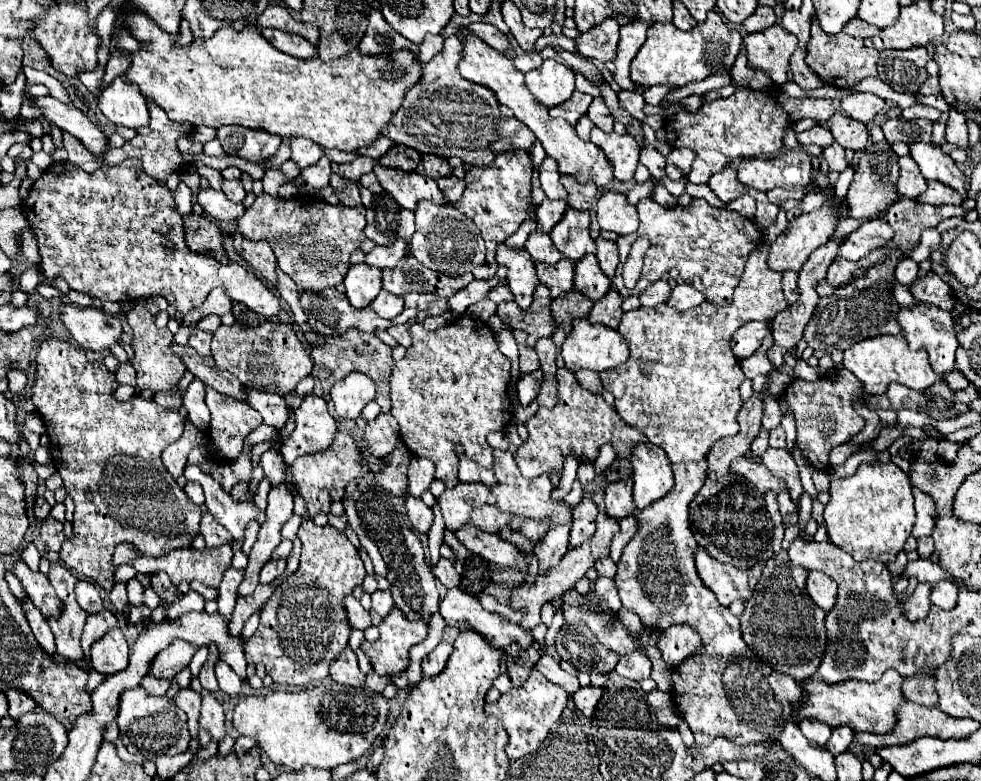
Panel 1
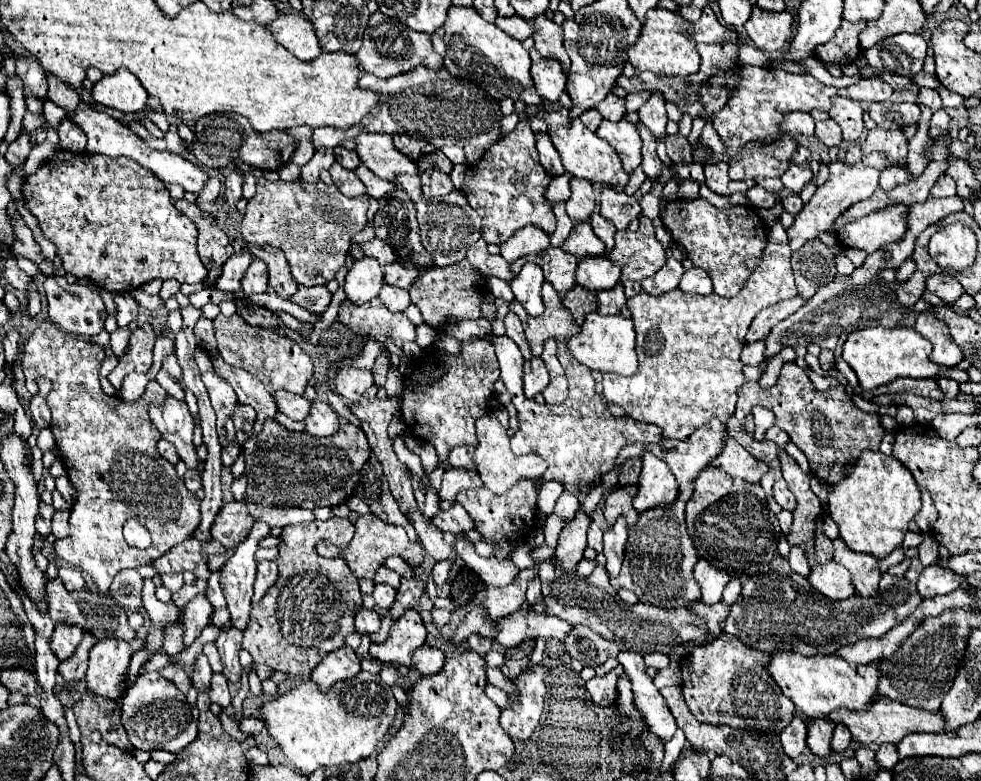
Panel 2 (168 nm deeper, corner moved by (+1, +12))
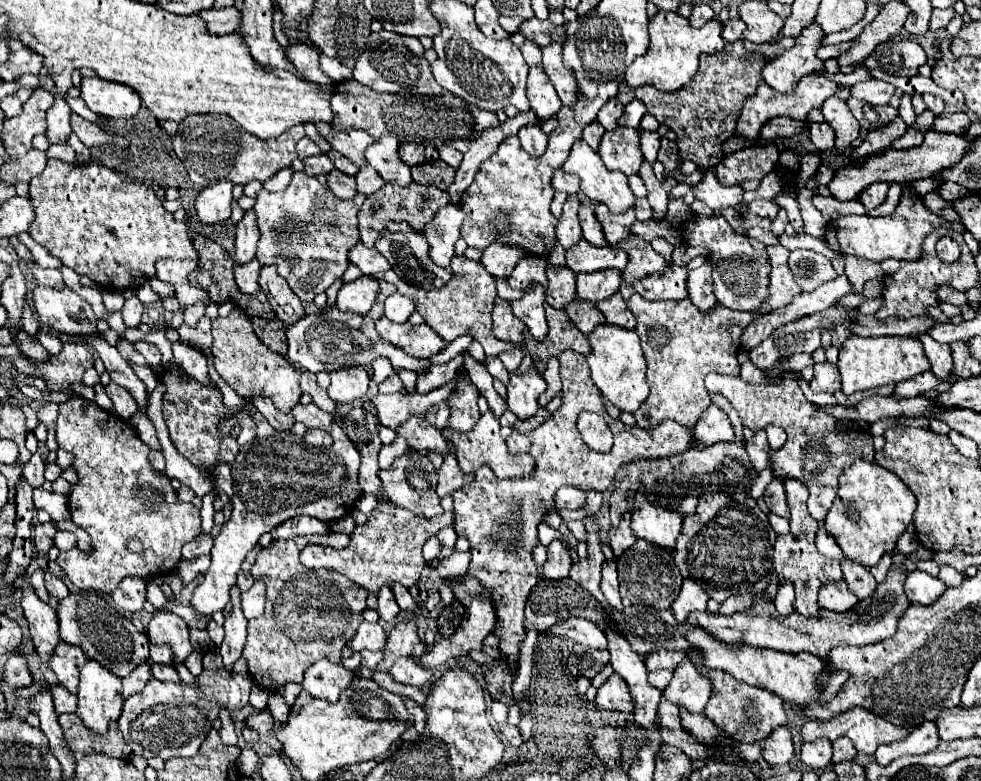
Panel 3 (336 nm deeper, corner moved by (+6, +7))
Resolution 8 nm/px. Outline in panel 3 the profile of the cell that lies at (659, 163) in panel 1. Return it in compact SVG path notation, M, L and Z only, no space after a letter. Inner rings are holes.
M754 199L754 201L750 203L750 211L756 213L756 215L760 215L760 217L768 217L770 221L774 221L776 215L778 215L778 211L780 211L780 207L778 207L774 201Z

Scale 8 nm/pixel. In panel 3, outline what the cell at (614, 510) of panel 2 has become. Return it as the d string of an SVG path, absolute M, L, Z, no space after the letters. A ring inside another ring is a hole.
M622 519L618 529L610 529L610 547L616 557L620 557L626 549L630 549L636 543L636 537L630 529L630 519Z

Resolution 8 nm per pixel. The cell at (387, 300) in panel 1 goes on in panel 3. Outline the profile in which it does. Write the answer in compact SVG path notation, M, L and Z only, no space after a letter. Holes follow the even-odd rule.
M394 293L386 299L384 303L384 311L386 311L386 317L394 323L406 323L408 317L414 313L414 301L400 295L400 293Z

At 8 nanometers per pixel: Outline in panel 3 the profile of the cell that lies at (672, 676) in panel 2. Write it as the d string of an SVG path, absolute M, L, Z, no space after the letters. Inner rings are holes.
M684 657L674 669L674 677L670 685L662 691L662 697L676 705L684 705L686 709L690 709L690 713L698 713L704 711L710 693L712 693L710 679L696 669L690 657Z

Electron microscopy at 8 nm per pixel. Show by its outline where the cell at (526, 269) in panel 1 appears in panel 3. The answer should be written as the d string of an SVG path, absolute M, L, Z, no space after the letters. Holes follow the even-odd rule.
M530 285L530 287L532 287L530 293L526 293L518 301L512 301L512 311L520 321L524 321L524 325L528 327L528 331L536 341L544 341L548 335L548 325L544 317L544 303L546 303L544 287L542 285Z

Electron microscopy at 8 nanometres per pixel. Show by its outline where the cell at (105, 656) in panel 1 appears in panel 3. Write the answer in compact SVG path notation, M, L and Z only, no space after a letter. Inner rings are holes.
M88 661L80 673L78 711L76 715L92 733L106 733L108 723L116 721L122 711L122 681L98 661Z

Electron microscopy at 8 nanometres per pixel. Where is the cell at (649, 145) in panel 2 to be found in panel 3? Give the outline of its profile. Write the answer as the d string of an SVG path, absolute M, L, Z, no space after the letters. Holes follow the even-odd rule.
M644 161L644 167L640 169L640 179L644 181L644 185L648 187L648 201L650 201L650 207L654 211L652 219L654 221L662 221L666 219L666 211L668 211L668 193L664 191L662 183L656 179L654 171L652 171L652 165L648 165L648 161Z

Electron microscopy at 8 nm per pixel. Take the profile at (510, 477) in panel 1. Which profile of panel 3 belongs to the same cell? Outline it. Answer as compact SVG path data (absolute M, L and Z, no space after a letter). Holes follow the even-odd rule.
M486 411L480 417L480 421L466 433L456 431L456 429L448 429L448 427L444 427L440 433L448 443L452 443L452 449L454 449L456 459L460 463L460 469L464 473L474 473L482 465L490 465L490 469L494 469L494 473L502 479L522 477L522 475L530 475L534 471L534 459L528 453L510 453L508 451L502 435L500 435L500 423L492 411Z

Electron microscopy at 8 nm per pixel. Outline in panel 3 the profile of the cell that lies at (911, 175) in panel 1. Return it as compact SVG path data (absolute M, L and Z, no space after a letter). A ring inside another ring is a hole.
M874 183L874 185L870 185L868 189L864 189L864 191L858 195L858 199L860 199L860 203L862 203L866 209L876 209L878 205L884 203L886 193L888 193L888 187L890 187L888 183L886 183L886 185Z

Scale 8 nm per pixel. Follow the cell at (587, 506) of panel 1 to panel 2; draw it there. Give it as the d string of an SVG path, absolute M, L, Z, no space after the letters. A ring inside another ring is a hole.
M581 508L575 514L575 520L567 522L559 534L559 544L555 550L555 558L563 570L575 570L579 560L583 558L583 550L587 546L585 534L591 524L591 516L585 514Z

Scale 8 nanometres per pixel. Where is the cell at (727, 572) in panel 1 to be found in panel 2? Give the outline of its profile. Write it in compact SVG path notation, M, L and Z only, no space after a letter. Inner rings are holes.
M699 558L699 562L695 564L695 580L699 582L701 592L703 592L701 602L703 604L717 604L717 602L721 602L723 588L731 580L731 574L725 570L719 570L709 560Z

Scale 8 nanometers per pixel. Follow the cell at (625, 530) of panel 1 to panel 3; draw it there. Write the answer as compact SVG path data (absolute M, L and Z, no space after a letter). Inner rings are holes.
M606 561L606 563L604 563L600 587L602 587L602 593L604 593L604 597L608 599L608 603L610 603L614 609L622 611L624 607L622 607L620 593L618 593L618 577L616 577L616 563L614 563L614 561Z

